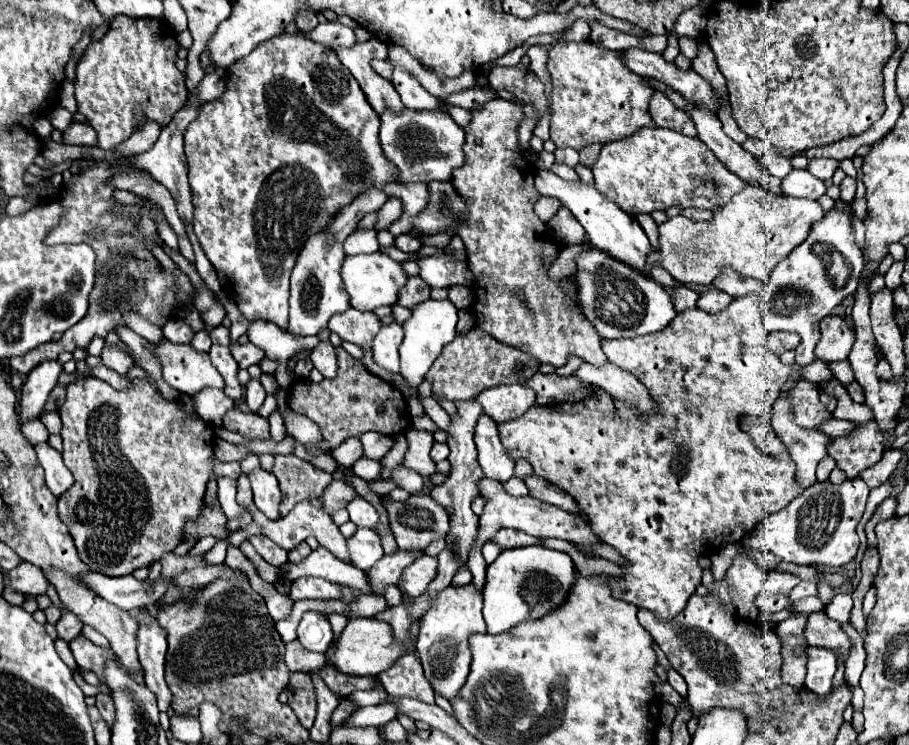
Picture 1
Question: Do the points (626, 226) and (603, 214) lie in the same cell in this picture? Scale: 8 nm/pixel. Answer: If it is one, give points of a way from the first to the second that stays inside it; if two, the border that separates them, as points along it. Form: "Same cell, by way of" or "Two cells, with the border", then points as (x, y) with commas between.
Same cell, by way of (615, 222)

